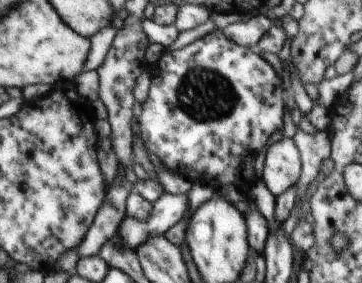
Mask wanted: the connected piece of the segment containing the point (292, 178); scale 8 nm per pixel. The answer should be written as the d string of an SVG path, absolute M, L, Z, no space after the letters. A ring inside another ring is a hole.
M289 137L275 139L267 147L267 153L261 159L263 184L275 197L283 189L289 189L299 179L300 158L293 141Z

